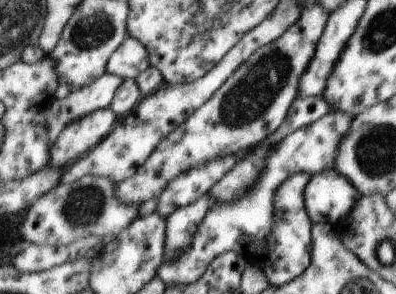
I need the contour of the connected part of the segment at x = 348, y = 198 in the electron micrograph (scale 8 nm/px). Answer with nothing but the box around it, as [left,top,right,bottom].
[304,168,362,225]

